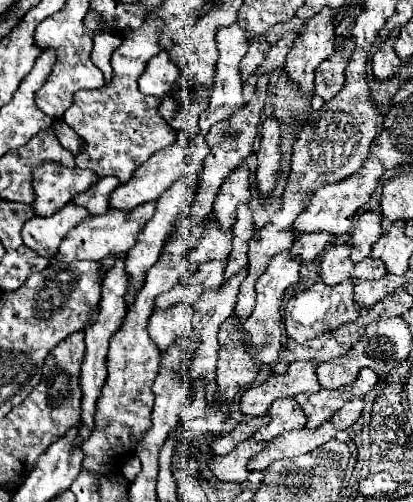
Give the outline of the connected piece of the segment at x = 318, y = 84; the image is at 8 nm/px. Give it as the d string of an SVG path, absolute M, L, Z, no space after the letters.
M347 42L331 58L321 62L315 70L315 94L323 100L331 100L345 86L345 68L355 50L355 42Z

